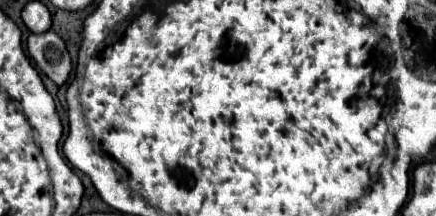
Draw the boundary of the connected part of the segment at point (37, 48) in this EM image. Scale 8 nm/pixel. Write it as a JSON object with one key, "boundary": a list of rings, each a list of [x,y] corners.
{"boundary":[[[47,31],[43,35],[29,35],[27,49],[29,49],[29,55],[35,61],[35,65],[55,85],[61,87],[67,81],[67,77],[71,73],[71,57],[67,53],[63,39],[57,33]]]}

